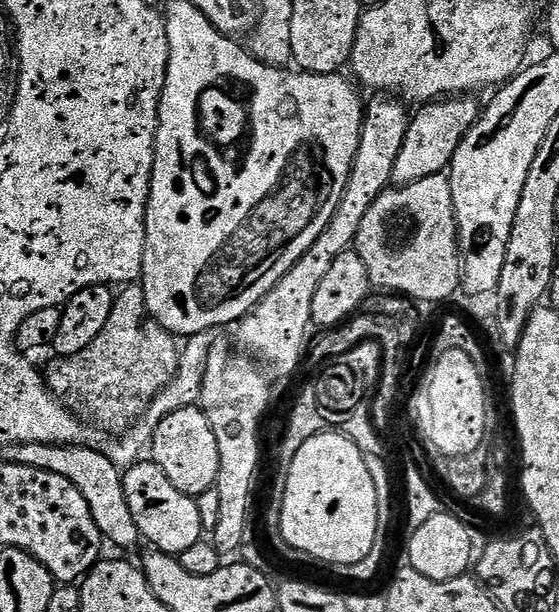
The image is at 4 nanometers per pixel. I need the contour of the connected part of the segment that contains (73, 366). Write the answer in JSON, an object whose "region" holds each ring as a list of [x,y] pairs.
{"region":[[[130,283],[114,296],[107,327],[99,331],[99,339],[95,339],[91,347],[79,351],[79,355],[57,357],[49,373],[47,369],[47,384],[52,392],[58,394],[61,400],[86,422],[94,421],[101,429],[125,431],[149,412],[149,404],[177,378],[180,358],[178,338],[168,333],[154,317],[149,315],[141,284]]]}

